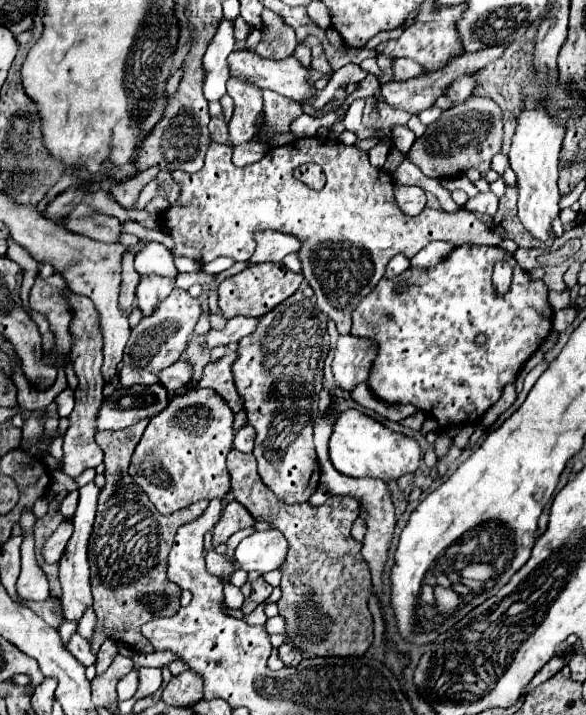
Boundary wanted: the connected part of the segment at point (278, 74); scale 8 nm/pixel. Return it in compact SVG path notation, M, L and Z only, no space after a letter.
M242 49L242 51L234 51L230 57L228 57L228 63L230 63L230 75L232 77L240 77L260 89L272 89L284 97L290 97L298 103L304 103L308 97L314 95L314 87L312 87L312 81L310 81L310 71L306 67L300 65L298 59L294 57L286 57L282 61L266 61L262 57L258 57L254 51L248 51L248 49Z

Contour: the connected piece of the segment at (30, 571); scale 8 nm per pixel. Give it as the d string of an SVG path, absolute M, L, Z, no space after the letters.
M32 511L24 513L20 519L24 543L22 543L22 571L16 581L16 589L22 599L46 601L48 599L48 579L44 571L40 569L36 553L34 553L34 535L32 535L34 523L36 523L36 517Z

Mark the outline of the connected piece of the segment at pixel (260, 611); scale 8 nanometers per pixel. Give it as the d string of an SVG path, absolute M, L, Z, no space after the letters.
M261 603L253 613L246 615L243 620L250 625L264 625L267 621L267 616L264 613L264 603Z

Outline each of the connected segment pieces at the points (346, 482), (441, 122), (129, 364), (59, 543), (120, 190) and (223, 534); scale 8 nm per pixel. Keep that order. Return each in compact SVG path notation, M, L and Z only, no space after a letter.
M334 409L328 411L318 425L314 425L314 445L316 445L316 453L318 453L318 463L320 463L320 481L330 489L330 495L350 495L350 497L358 497L360 505L362 505L362 513L368 525L368 533L364 537L364 547L362 547L362 555L370 565L372 571L372 583L376 587L376 591L382 591L382 567L386 563L386 555L388 555L388 547L394 535L394 525L396 525L396 517L394 517L394 505L392 505L392 491L388 489L388 485L384 481L378 479L354 479L354 477L346 477L342 473L338 473L328 459L328 439L332 433L332 425L334 425Z
M470 99L444 111L438 121L428 125L426 133L414 141L406 157L428 177L454 177L468 167L486 173L490 159L500 153L502 145L502 109L492 99Z
M174 289L164 301L158 303L152 315L142 317L142 321L132 329L132 335L128 339L128 345L124 349L124 367L120 371L120 385L132 387L132 385L154 385L158 383L158 373L174 361L180 359L184 353L188 339L198 323L202 309L198 305L198 299L190 297L188 291Z
M64 521L44 543L42 547L42 555L44 555L44 561L46 563L58 563L64 549L66 549L66 543L72 535L72 523L70 521Z
M150 169L142 171L142 173L138 173L136 177L132 177L128 181L114 183L110 187L110 193L118 201L118 205L122 205L124 209L132 209L136 199L138 199L138 195L140 195L140 191L144 189L144 185L150 183L154 177L156 177L156 173L150 173Z
M230 501L222 519L218 521L218 525L214 527L214 535L212 535L212 543L214 547L220 543L226 543L232 535L232 531L240 531L246 529L254 523L252 515L246 511L246 507L242 507L238 501Z

